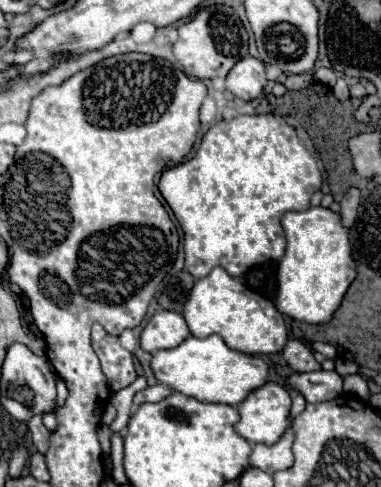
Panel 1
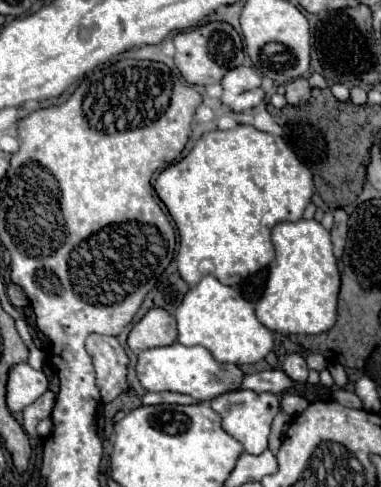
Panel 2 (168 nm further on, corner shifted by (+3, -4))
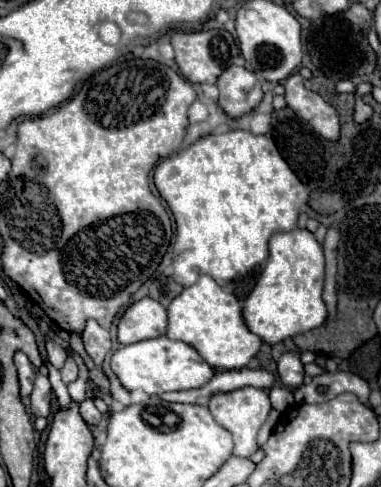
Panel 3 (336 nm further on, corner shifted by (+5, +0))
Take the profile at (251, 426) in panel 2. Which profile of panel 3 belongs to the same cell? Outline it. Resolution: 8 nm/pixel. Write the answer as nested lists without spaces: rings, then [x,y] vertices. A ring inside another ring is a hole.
[[[247,386],[247,388],[233,390],[233,392],[215,394],[209,400],[209,410],[211,410],[215,422],[231,432],[231,436],[233,436],[233,456],[249,458],[249,456],[253,456],[259,450],[257,432],[263,426],[263,422],[265,422],[269,410],[271,410],[271,402],[269,402],[269,396],[265,394],[265,390]]]

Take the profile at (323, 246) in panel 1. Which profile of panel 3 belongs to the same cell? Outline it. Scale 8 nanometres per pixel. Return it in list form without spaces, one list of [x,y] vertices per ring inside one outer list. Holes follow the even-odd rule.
[[[291,230],[291,232],[279,232],[275,236],[271,236],[269,240],[269,258],[267,258],[267,266],[263,268],[255,288],[251,290],[251,294],[247,296],[245,304],[243,304],[243,322],[245,326],[259,336],[263,342],[267,344],[279,344],[285,338],[309,332],[313,328],[319,328],[325,322],[327,316],[327,308],[325,302],[321,298],[323,292],[323,250],[321,244],[315,240],[315,236],[309,230]]]

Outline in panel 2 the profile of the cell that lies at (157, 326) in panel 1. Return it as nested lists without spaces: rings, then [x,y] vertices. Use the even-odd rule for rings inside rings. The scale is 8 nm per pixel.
[[[151,308],[141,322],[137,322],[127,338],[131,350],[141,352],[157,346],[171,346],[177,342],[175,318],[163,308]]]

